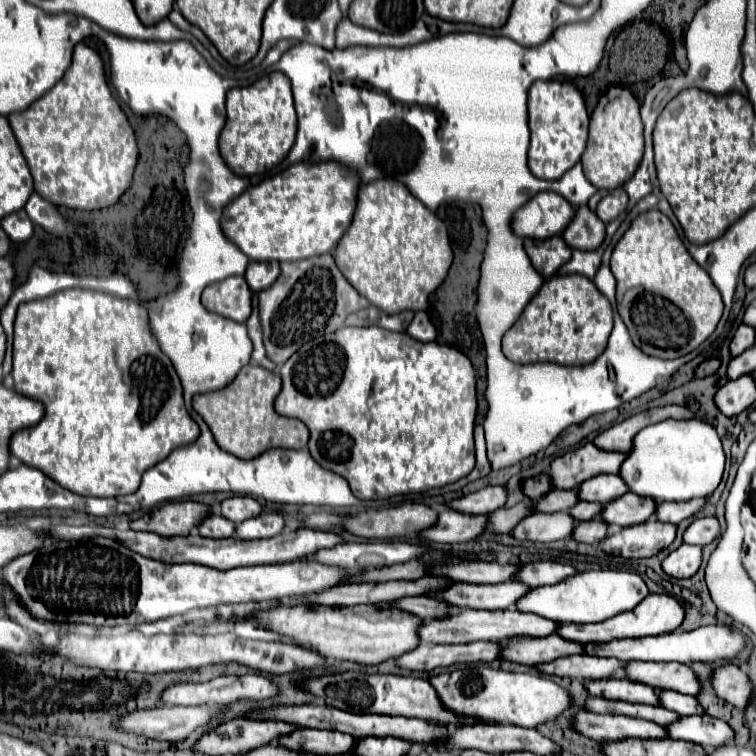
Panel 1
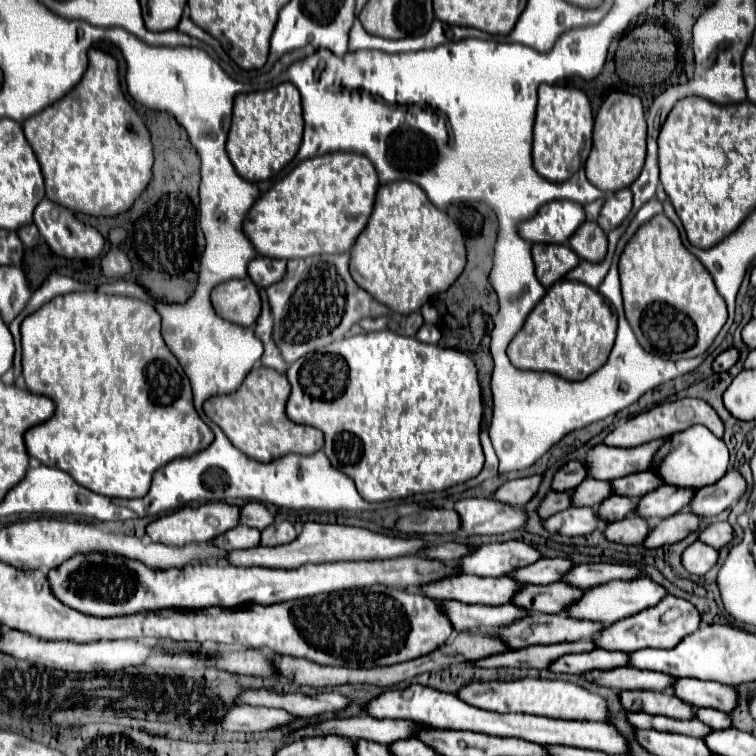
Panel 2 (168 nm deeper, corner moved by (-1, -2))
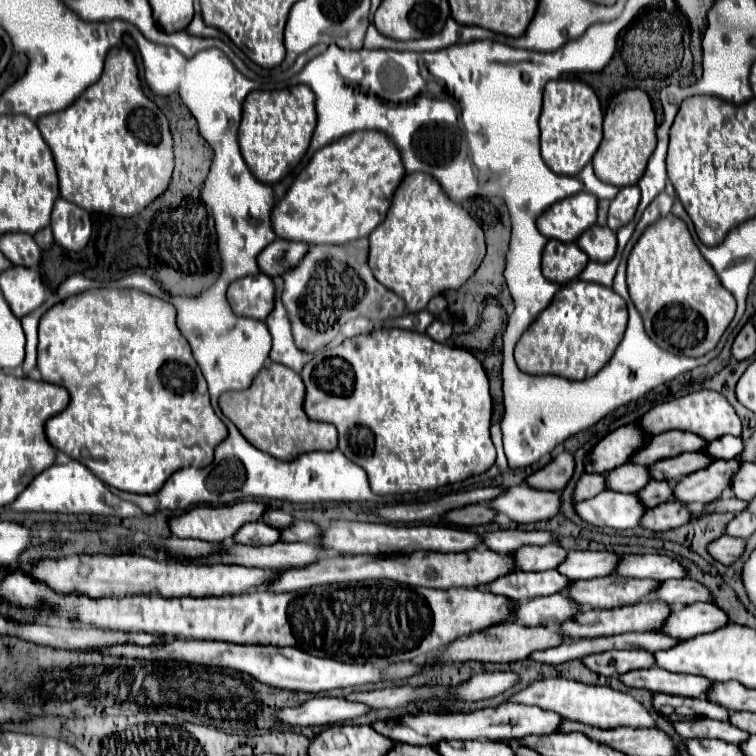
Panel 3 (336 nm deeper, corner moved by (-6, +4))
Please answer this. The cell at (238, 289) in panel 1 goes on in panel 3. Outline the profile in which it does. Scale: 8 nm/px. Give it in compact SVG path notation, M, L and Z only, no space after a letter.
M262 272L240 278L230 284L228 302L238 316L266 320L274 308L274 282Z

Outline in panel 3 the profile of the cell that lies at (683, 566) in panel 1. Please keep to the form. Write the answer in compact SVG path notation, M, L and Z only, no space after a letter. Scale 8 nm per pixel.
M724 534L722 538L718 538L716 542L712 542L712 544L708 546L708 552L710 552L718 562L722 562L722 564L728 566L728 564L736 562L736 560L742 556L744 548L746 548L746 540L744 540L744 538L732 538L732 536Z

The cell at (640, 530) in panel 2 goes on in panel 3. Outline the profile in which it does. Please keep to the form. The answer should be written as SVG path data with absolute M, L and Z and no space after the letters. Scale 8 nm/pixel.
M670 500L664 502L660 506L650 508L644 518L642 518L642 526L648 530L672 530L676 526L682 526L684 522L690 522L692 518L692 510L678 500Z

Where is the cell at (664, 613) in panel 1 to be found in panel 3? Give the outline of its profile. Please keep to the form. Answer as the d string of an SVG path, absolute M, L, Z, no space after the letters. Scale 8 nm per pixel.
M696 602L692 606L684 606L682 610L672 610L662 632L680 640L690 640L700 634L716 632L724 628L728 622L728 614L716 604Z

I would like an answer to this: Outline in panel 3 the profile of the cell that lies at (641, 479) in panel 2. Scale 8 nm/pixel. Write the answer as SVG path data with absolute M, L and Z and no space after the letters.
M684 452L672 458L664 458L656 464L652 464L652 478L654 480L668 480L668 482L680 482L680 478L686 478L688 474L706 468L712 462L708 454L704 452Z

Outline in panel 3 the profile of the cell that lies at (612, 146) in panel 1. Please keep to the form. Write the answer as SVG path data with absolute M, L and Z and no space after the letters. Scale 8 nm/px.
M640 88L618 92L608 104L604 116L604 140L592 158L596 176L602 182L614 184L618 188L636 184L644 174L648 158L652 156L654 148L656 148L656 118L648 94Z

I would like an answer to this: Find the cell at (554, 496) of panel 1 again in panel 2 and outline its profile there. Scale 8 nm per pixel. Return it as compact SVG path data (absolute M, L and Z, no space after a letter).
M583 480L579 488L571 492L571 504L573 506L589 506L597 508L607 496L611 496L609 482L599 482L599 480Z

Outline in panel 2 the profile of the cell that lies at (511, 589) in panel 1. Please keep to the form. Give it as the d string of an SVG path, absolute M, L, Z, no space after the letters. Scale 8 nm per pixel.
M565 582L547 584L547 586L523 586L523 592L511 600L517 608L523 608L527 612L547 612L547 614L559 614L567 604L579 600L581 590L573 588Z

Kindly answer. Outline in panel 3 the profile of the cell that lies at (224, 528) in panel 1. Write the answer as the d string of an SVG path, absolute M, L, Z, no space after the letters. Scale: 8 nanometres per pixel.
M262 520L250 522L248 526L240 528L238 534L234 536L234 542L248 546L264 546L264 544L274 544L278 540L280 540L280 530L264 524Z

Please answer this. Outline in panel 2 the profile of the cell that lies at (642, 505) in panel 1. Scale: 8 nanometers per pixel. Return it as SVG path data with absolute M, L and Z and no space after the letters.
M659 486L651 494L639 498L639 508L635 508L637 516L643 516L645 520L651 518L669 518L677 514L679 510L687 508L693 492L685 488L671 488L671 486Z

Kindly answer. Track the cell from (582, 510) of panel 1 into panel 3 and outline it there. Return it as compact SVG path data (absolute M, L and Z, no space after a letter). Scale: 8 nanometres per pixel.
M652 480L652 482L648 482L648 486L646 486L644 490L640 490L638 494L640 494L642 502L644 502L648 508L658 506L658 504L668 502L668 500L674 498L674 490L672 490L672 486L670 486L668 480Z

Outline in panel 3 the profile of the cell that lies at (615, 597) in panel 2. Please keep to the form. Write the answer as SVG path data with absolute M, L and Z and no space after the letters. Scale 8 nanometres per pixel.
M690 578L662 582L660 590L656 590L656 596L658 596L658 600L672 604L674 608L688 606L692 602L714 602L710 588L706 584L700 584Z

